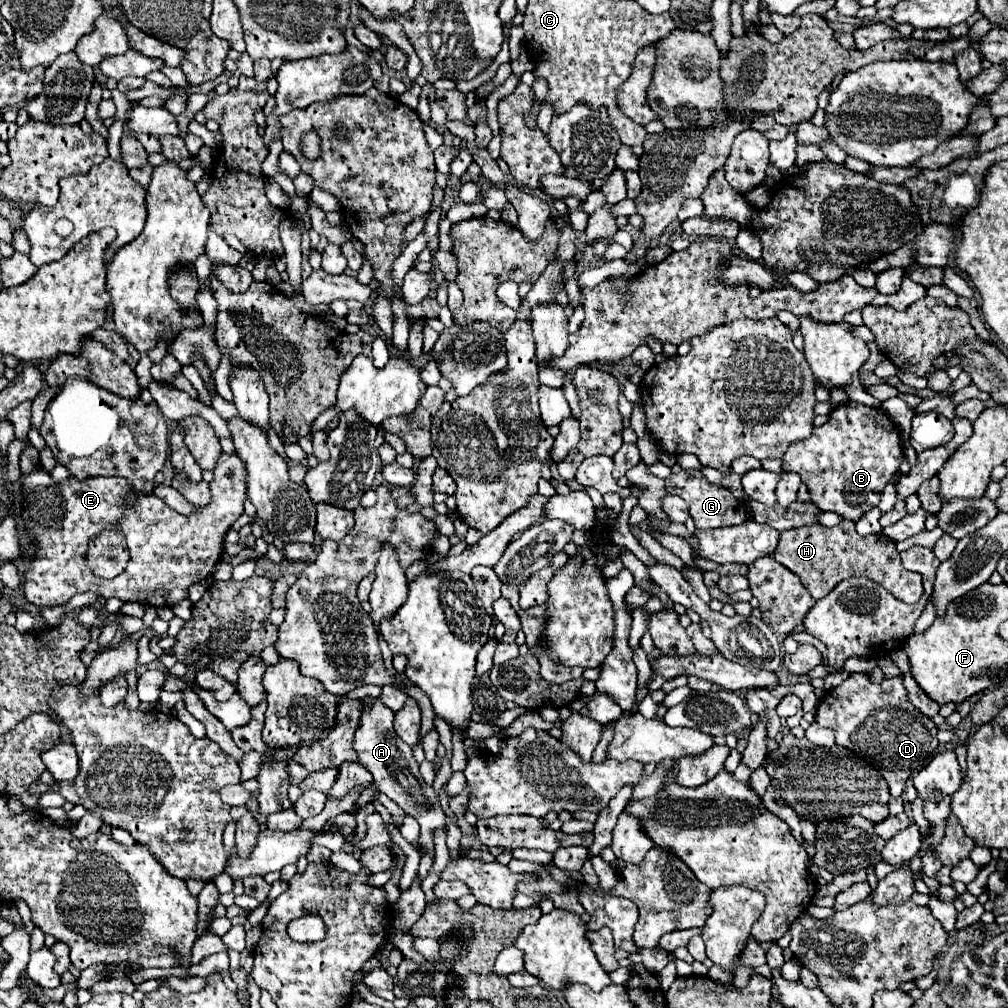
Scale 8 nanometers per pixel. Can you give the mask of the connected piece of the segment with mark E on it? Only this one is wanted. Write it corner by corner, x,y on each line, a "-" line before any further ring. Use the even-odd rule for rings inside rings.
221,454
213,472
215,472
215,478
209,484
211,502
207,506
197,506
193,514
185,516
185,514
179,514
177,510
169,508
163,500
159,500
153,494
131,496
133,490
125,478
93,476
87,480
75,480
69,476
61,484
55,484
55,482
51,482
51,474
41,464
35,464
33,472
23,474
23,478
21,478
21,494
23,494
21,518
25,522
27,534
35,542
35,556
29,558
27,570
23,572
23,594
25,594
27,602
31,602
35,606
53,608
53,606
67,604
79,592
95,592
99,596
99,602
105,602
107,598
119,598
121,602
139,602
139,604
157,606
157,608
179,604
183,598
189,596
191,584
203,582
209,576
213,576
213,572
221,560
221,554
223,554
225,534
231,528
231,524
243,514
243,502
247,498
247,494
245,494
247,484
245,484
243,462
239,460
239,456
-
111,526
115,526
115,530
127,538
131,560
123,574
119,574
113,580
103,580
89,570
85,554
87,554
89,542
93,538
97,538
103,530
109,530

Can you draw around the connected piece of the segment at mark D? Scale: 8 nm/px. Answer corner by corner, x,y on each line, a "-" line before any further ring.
855,672
819,700
815,720
819,726
835,732
835,742
839,746
863,756
871,766
879,768
893,798
903,794
907,778
929,764
939,746
937,726
911,704
903,686
903,676
873,682
869,674

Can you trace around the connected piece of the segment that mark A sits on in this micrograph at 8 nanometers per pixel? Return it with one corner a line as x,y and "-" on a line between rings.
363,698
365,702
365,712
361,716
361,724
355,732
355,752
359,756
359,762
373,774
375,782
379,784
381,792
385,792
391,800
395,800
405,814
413,816
419,826
421,826
421,836
419,842
425,850
425,856
421,858
419,864
419,874
427,876
427,870
433,866
435,860
435,846
433,846
433,836
437,828
447,828
445,824
445,814
439,806
437,794
433,786
425,784
425,780
419,774
419,764
413,758
413,750
395,736
391,724
393,724
393,712
383,706
379,698

